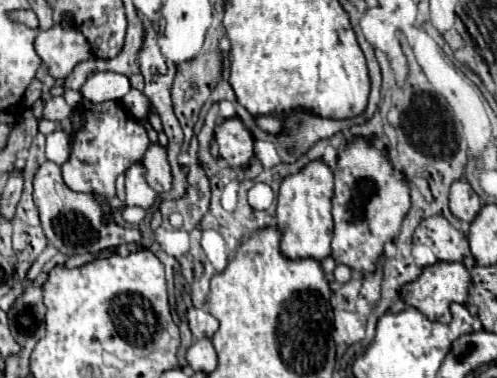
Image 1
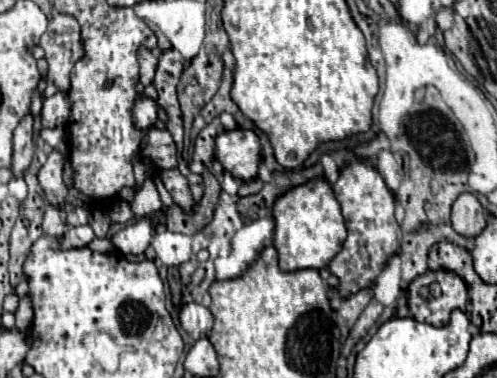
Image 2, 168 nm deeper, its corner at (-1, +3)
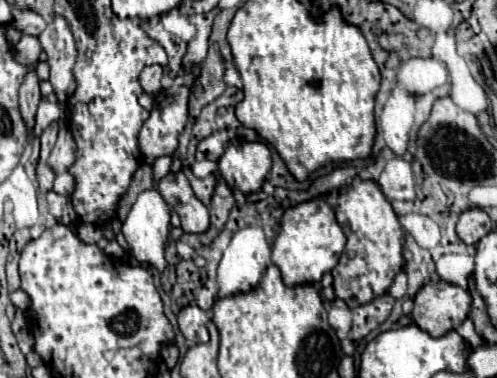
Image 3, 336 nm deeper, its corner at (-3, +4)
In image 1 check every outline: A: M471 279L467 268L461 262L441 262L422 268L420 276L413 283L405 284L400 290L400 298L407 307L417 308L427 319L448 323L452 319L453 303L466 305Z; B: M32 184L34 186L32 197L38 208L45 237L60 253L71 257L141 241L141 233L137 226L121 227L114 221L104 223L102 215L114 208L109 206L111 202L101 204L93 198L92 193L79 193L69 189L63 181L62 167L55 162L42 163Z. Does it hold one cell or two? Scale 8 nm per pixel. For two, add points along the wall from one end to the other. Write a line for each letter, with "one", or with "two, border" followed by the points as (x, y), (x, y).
A: one
B: one

